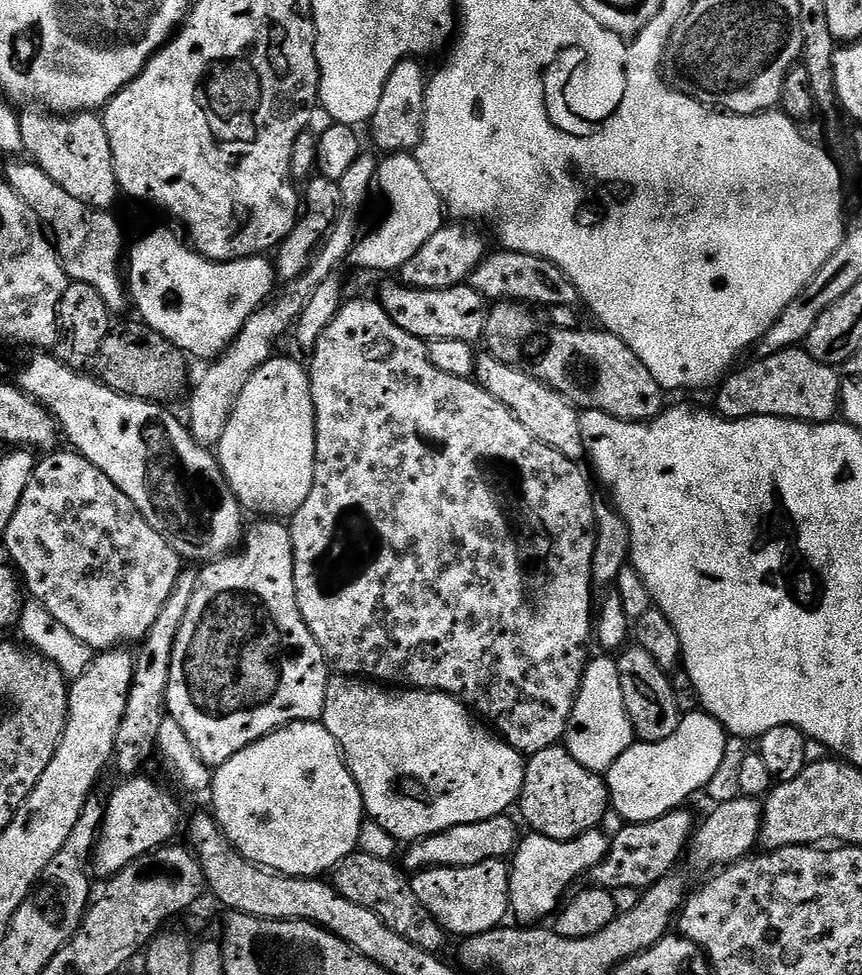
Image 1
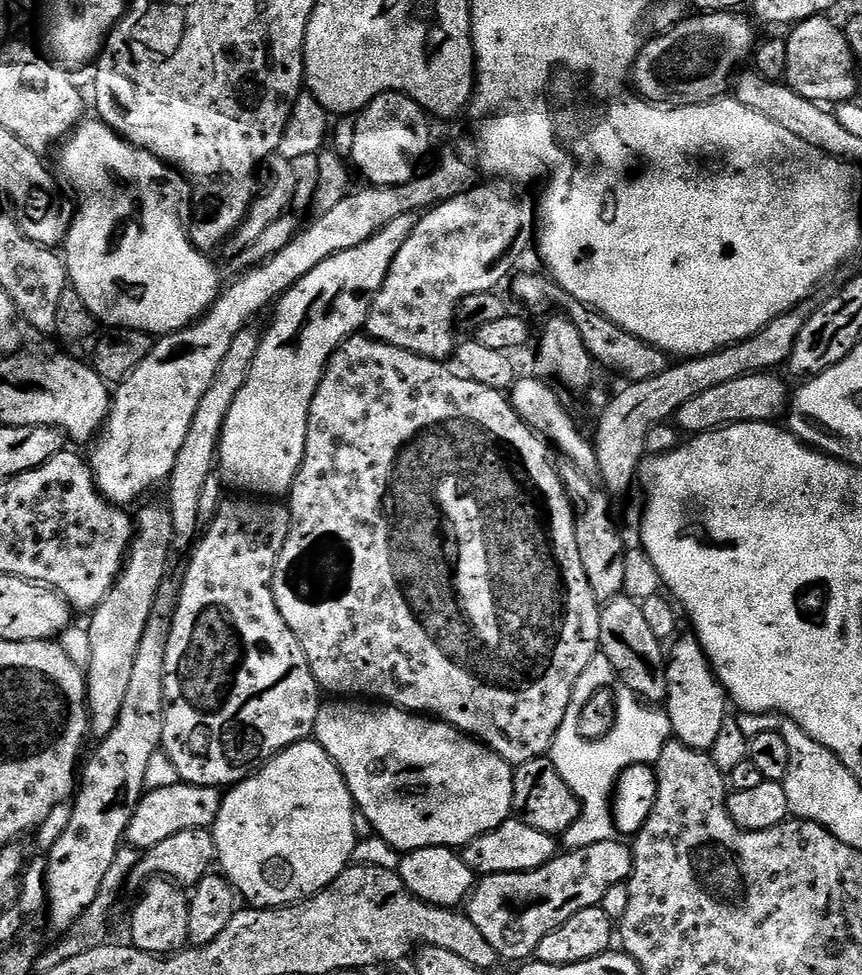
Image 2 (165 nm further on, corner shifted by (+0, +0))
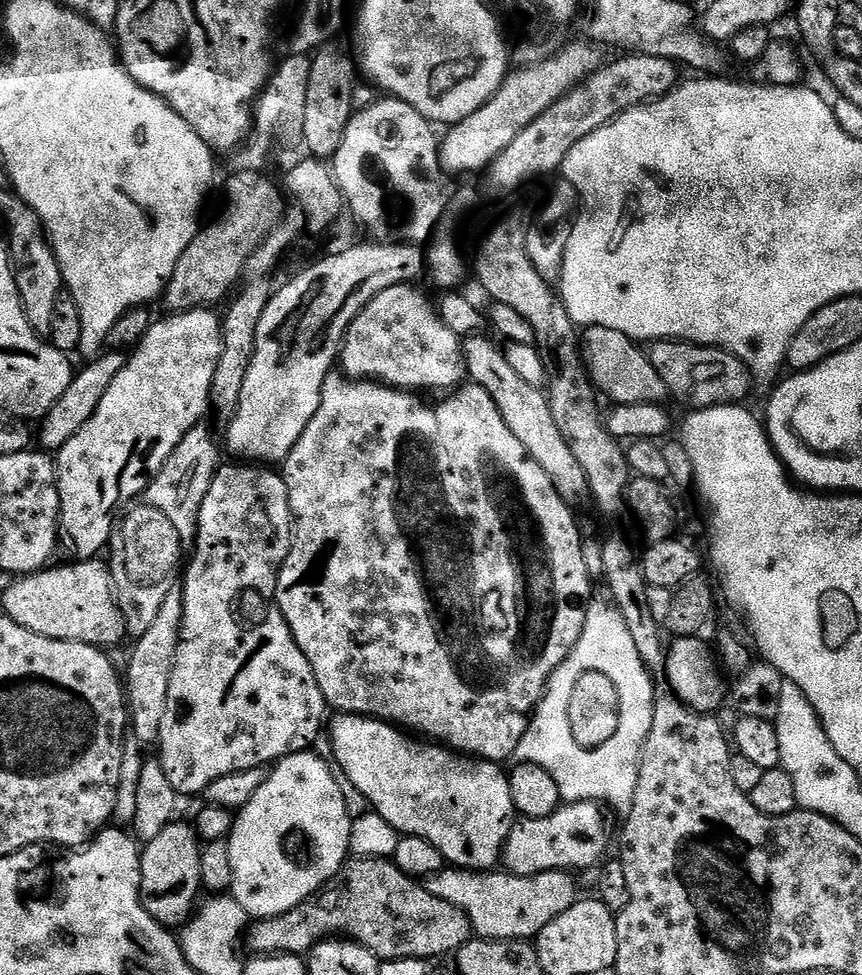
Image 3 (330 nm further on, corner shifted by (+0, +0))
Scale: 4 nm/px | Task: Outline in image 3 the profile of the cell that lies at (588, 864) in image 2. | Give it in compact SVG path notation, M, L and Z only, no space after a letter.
M445 867L435 876L427 877L426 889L434 898L449 903L468 919L472 924L472 931L477 937L485 940L526 940L531 941L558 914L566 914L571 904L578 899L576 884L572 881L572 872L543 872L533 876L516 876L507 870L489 870L486 872L466 872L463 869Z

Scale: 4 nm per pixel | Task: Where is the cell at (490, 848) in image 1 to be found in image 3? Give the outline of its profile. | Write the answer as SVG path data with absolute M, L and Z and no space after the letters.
M577 800L565 803L546 818L524 818L513 823L504 844L503 867L516 876L533 876L543 872L572 872L576 868L599 865L605 859L604 851L608 848L608 828L604 825L600 808L599 803L591 800Z

